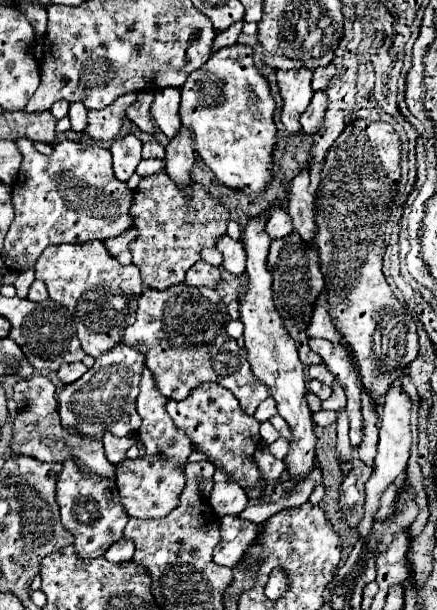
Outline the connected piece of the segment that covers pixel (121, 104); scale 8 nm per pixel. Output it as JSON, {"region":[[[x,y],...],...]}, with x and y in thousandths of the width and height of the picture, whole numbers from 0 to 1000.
{"region":[[[320,151],[275,157],[270,164],[261,164],[261,170],[252,170],[252,177],[201,184],[201,207],[188,223],[206,226],[211,233],[256,233],[288,193],[288,177],[297,177],[297,170],[316,164],[316,154]]]}

